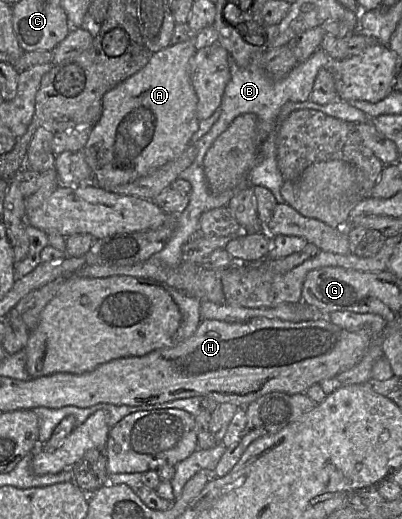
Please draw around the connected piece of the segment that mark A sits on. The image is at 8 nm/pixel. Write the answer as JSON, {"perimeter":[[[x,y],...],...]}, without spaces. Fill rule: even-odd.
{"perimeter":[[[193,40],[171,44],[154,53],[139,72],[105,93],[102,98],[101,118],[92,126],[82,150],[91,168],[95,185],[132,182],[177,158],[187,149],[200,122],[196,113],[198,99],[190,77],[190,65],[196,51]]]}

